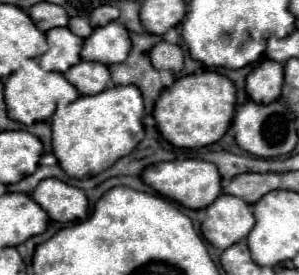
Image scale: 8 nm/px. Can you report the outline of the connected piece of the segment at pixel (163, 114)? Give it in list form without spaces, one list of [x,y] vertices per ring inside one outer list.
[[[204,70],[200,74],[182,76],[170,88],[166,88],[154,106],[154,118],[160,134],[172,146],[202,148],[218,142],[226,134],[234,116],[234,106],[236,106],[234,84],[214,70]]]

